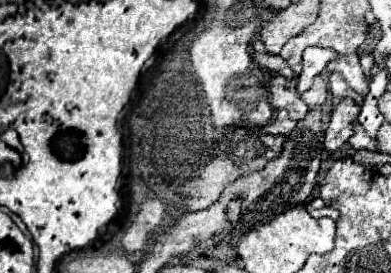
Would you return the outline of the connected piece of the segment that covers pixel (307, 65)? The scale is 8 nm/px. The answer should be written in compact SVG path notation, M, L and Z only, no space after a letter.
M309 47L309 49L305 49L305 53L303 53L303 73L297 79L297 93L299 95L305 93L313 85L313 79L335 57L337 55L331 49L323 49L323 47Z

